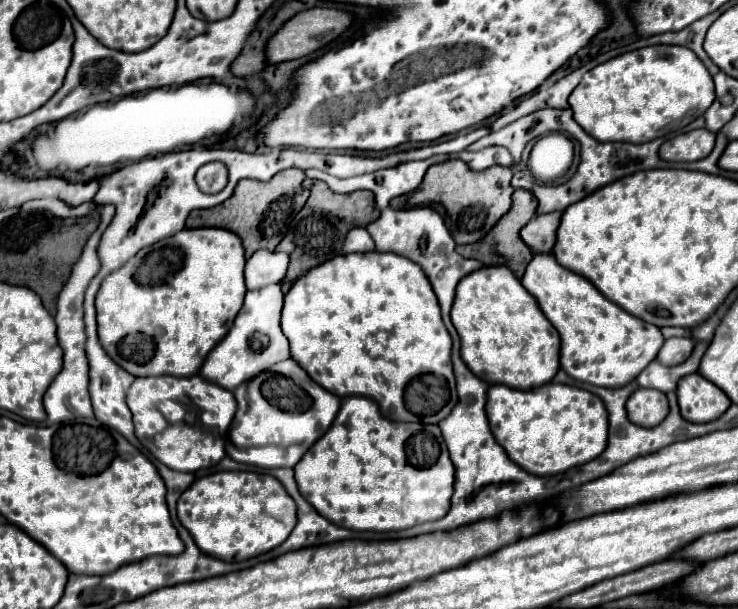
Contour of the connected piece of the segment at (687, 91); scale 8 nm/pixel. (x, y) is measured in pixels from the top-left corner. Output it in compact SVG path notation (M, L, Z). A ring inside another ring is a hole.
M648 46L616 56L586 72L568 102L574 110L574 120L592 138L642 144L680 130L704 114L714 102L714 82L688 48Z

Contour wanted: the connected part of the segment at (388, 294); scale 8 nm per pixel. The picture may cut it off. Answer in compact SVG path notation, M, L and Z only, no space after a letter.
M382 252L344 254L344 256L336 256L336 258L332 258L332 260L324 262L324 264L320 264L320 266L308 270L304 276L300 276L300 278L292 284L292 288L288 290L288 294L286 294L286 298L284 298L282 332L284 332L284 336L286 336L288 342L290 342L290 354L292 354L292 358L308 372L308 376L312 376L312 380L316 380L316 384L320 384L322 388L326 388L328 392L332 392L332 394L336 394L336 396L340 396L340 398L344 398L344 396L354 396L354 394L372 398L374 402L378 402L380 412L382 412L384 416L388 416L390 420L396 420L396 422L416 422L418 414L414 416L410 410L420 410L420 408L426 408L426 406L420 406L420 404L414 406L410 400L428 400L428 398L432 398L432 396L428 396L428 394L430 394L430 392L436 394L436 386L440 388L440 390L438 390L440 394L434 396L434 398L444 398L444 404L442 404L442 406L434 406L434 408L428 406L428 410L424 410L424 414L426 414L426 416L436 416L436 418L434 418L434 422L426 422L426 416L420 414L420 418L424 418L424 420L422 420L424 424L438 424L438 422L440 422L440 420L438 420L438 416L440 416L438 412L446 412L446 416L448 416L450 410L452 410L452 408L456 406L456 402L458 402L456 386L446 386L448 382L454 382L452 362L450 362L452 340L450 340L450 334L448 334L448 330L446 330L446 326L444 326L444 322L442 322L442 318L440 318L440 306L438 306L436 294L434 294L434 290L432 290L428 278L426 278L426 274L422 272L422 268L420 268L418 264L414 264L412 260L404 258L404 256L398 256L398 254L382 254Z

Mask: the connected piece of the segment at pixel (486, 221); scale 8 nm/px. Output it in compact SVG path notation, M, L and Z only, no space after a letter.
M446 160L442 164L434 164L432 168L428 168L422 184L414 192L394 198L390 206L396 210L398 208L414 208L414 206L432 206L446 218L448 230L450 230L452 238L456 240L456 244L472 244L472 242L482 240L490 232L490 228L500 220L500 216L504 212L508 212L510 196L514 192L510 180L512 180L512 170L504 168L504 166L494 166L494 168L488 168L482 172L474 172L462 160Z

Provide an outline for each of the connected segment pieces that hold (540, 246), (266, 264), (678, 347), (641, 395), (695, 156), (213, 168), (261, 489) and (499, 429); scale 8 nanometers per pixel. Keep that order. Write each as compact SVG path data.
M550 212L550 214L536 214L522 230L520 236L522 240L530 246L532 252L548 254L552 252L552 246L556 242L556 230L560 224L560 212Z
M258 250L246 262L246 288L260 290L268 284L276 284L286 276L288 256L284 252Z
M666 338L664 348L660 348L656 360L664 366L682 364L690 356L692 346L694 346L694 340L690 338Z
M638 388L626 402L630 422L652 428L658 426L668 414L668 398L660 390Z
M692 130L680 136L674 136L672 140L666 140L660 146L660 158L668 162L692 162L706 158L714 148L716 134L702 130Z
M210 162L198 168L196 172L196 184L206 194L216 194L226 186L228 180L228 168L222 162Z
M214 472L198 478L178 498L178 518L198 548L220 560L248 560L280 546L296 526L296 504L284 486L258 472Z
M548 382L534 390L514 390L504 384L488 388L488 422L506 454L536 476L554 476L582 466L606 448L608 412L602 400L588 390Z

